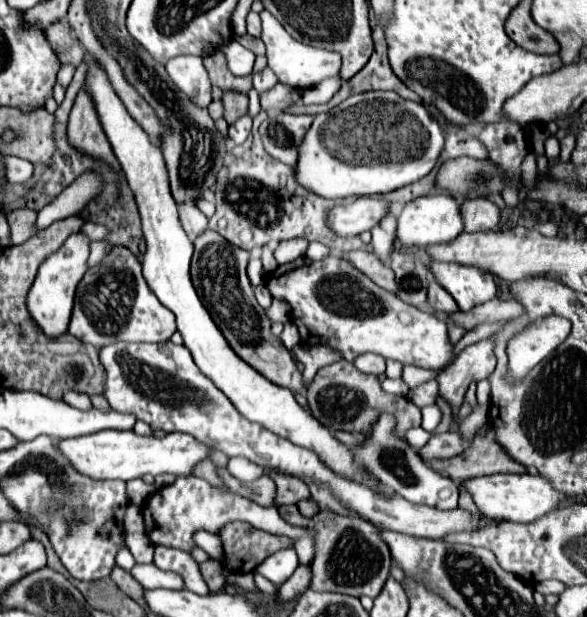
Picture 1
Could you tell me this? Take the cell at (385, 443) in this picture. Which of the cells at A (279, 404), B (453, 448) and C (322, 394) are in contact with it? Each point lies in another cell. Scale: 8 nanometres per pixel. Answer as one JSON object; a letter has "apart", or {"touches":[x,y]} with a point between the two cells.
{"A":{"touches":[366,470]},"B":{"touches":[421,458]},"C":{"touches":[378,419]}}

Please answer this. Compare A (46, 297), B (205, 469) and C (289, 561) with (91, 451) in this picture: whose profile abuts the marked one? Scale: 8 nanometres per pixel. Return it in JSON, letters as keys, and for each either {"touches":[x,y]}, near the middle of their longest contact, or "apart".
{"A":"apart","B":{"touches":[199,462]},"C":"apart"}

